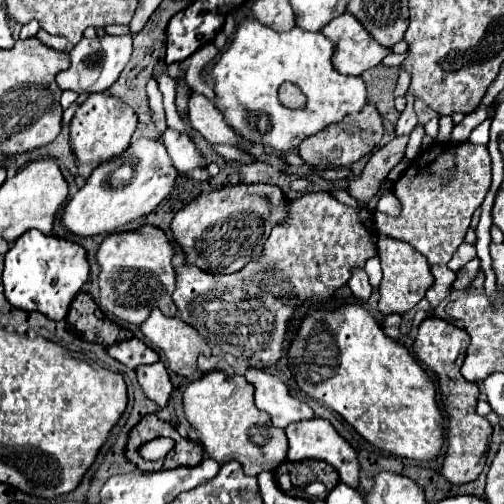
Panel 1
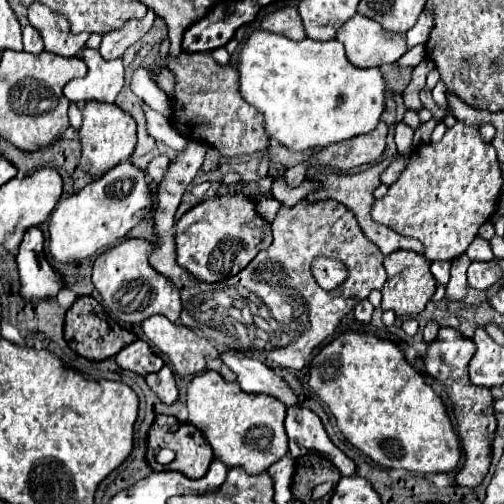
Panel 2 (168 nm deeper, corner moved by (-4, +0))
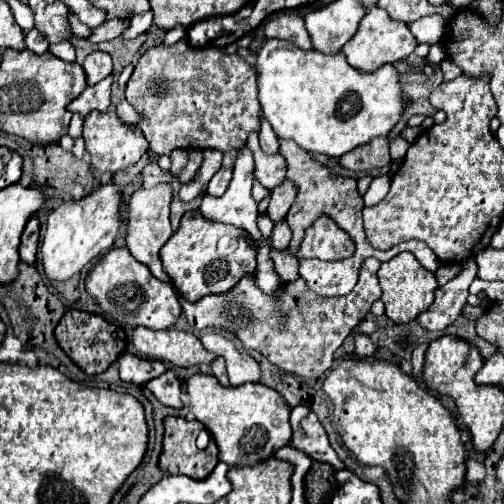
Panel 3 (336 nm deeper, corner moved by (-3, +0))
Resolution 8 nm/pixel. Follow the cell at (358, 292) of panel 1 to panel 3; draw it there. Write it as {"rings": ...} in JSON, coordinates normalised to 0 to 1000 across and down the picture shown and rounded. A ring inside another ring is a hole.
{"rings":[[[708,661],[708,665],[704,665],[704,696],[708,696],[708,704],[716,704],[716,708],[744,700],[744,685],[736,681],[736,669],[732,669],[728,661]]]}

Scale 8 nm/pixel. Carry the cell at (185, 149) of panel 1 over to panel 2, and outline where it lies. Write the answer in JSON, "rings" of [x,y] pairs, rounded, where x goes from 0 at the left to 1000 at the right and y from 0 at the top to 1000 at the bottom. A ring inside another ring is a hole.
{"rings":[[[290,204],[282,208],[282,220],[290,232],[290,256],[294,256],[298,272],[306,272],[310,280],[325,280],[337,296],[349,296],[349,300],[361,300],[369,292],[373,276],[361,272],[357,264],[349,264],[345,252],[337,248],[337,240],[321,224],[298,216]]]}

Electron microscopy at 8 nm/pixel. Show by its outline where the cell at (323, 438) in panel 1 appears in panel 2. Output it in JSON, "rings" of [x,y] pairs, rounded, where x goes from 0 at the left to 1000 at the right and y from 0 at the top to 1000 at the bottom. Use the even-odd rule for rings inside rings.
{"rings":[[[575,808],[567,819],[567,859],[575,871],[575,903],[599,907],[607,899],[635,899],[659,915],[679,942],[702,942],[706,923],[690,911],[647,863],[635,827],[611,808]]]}

